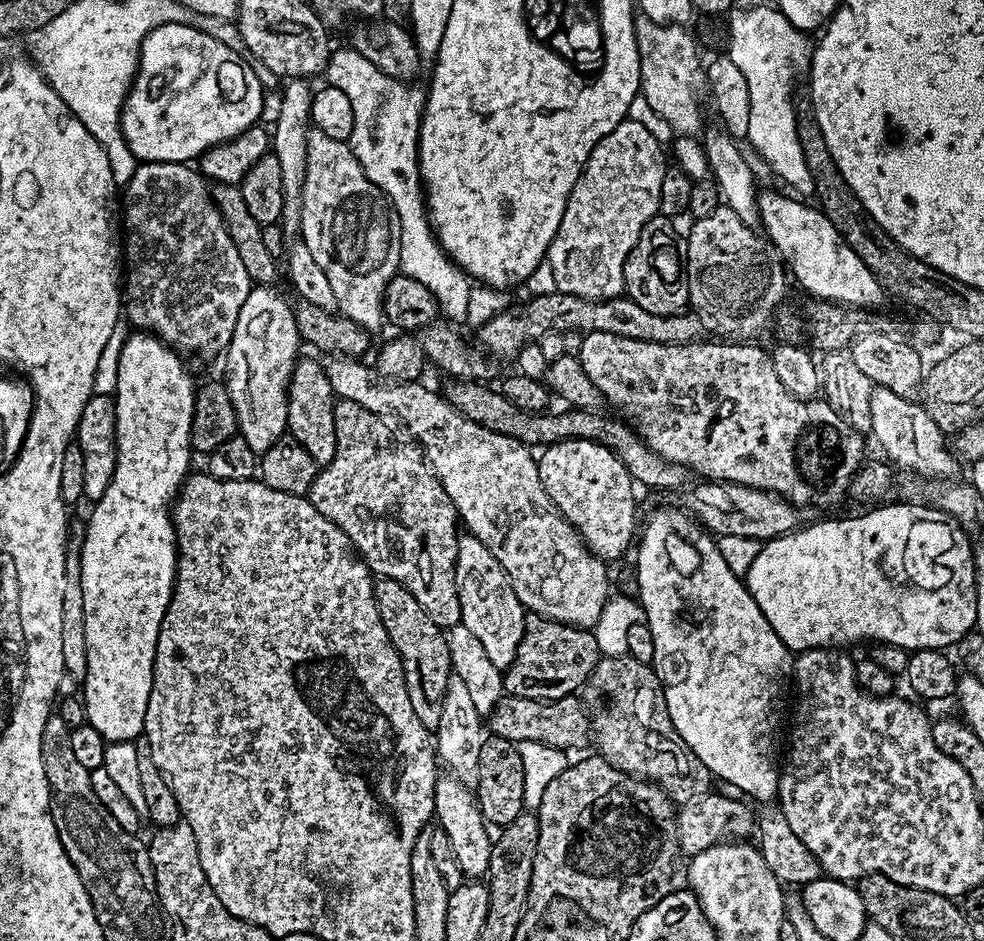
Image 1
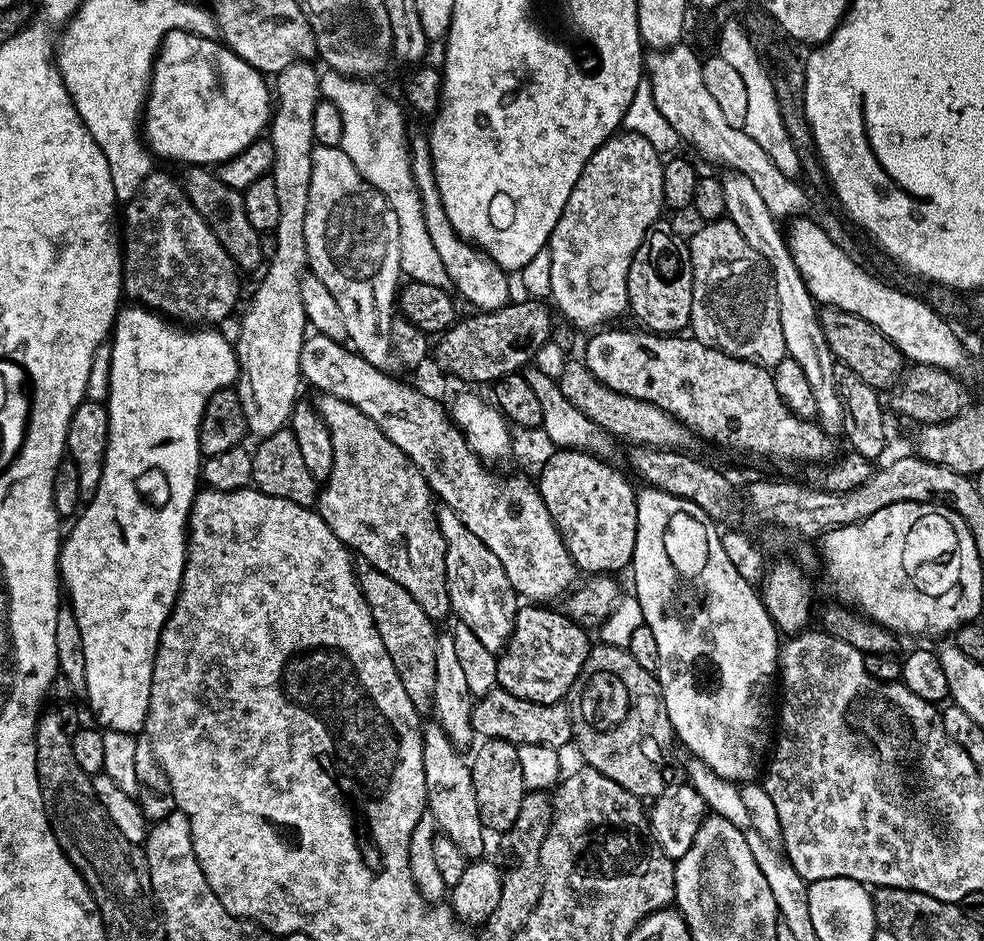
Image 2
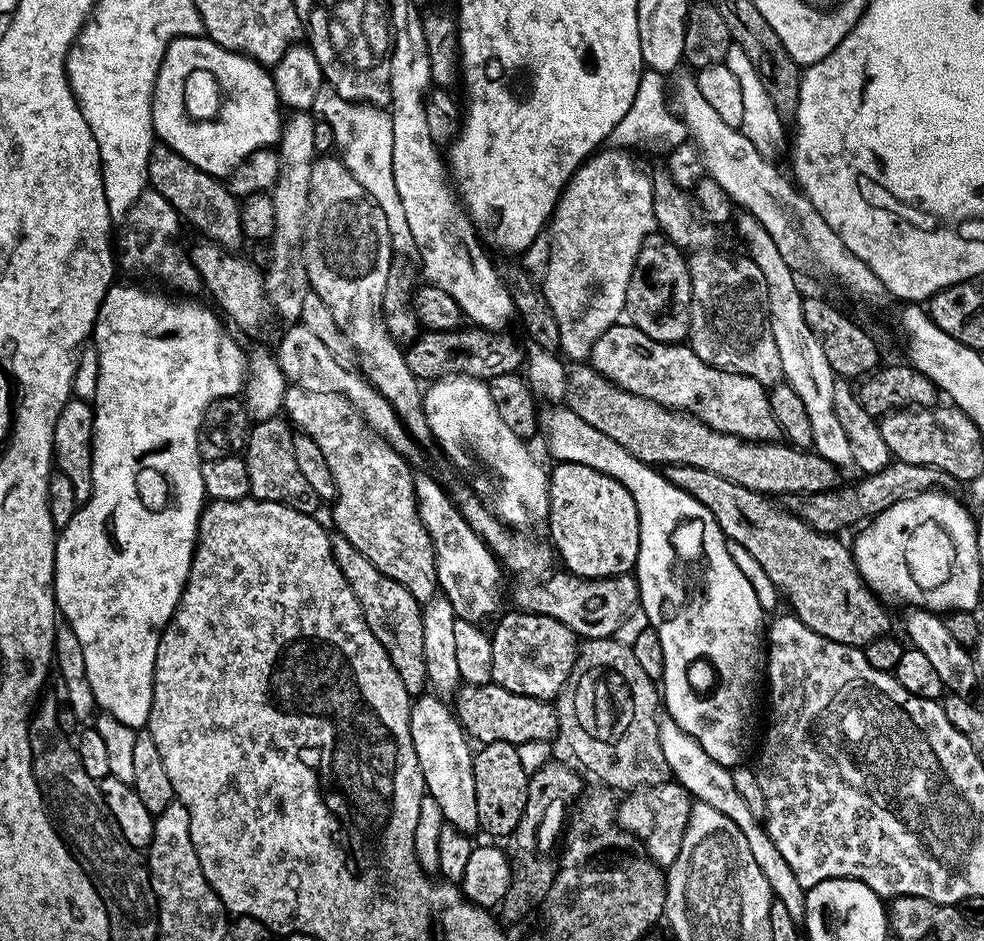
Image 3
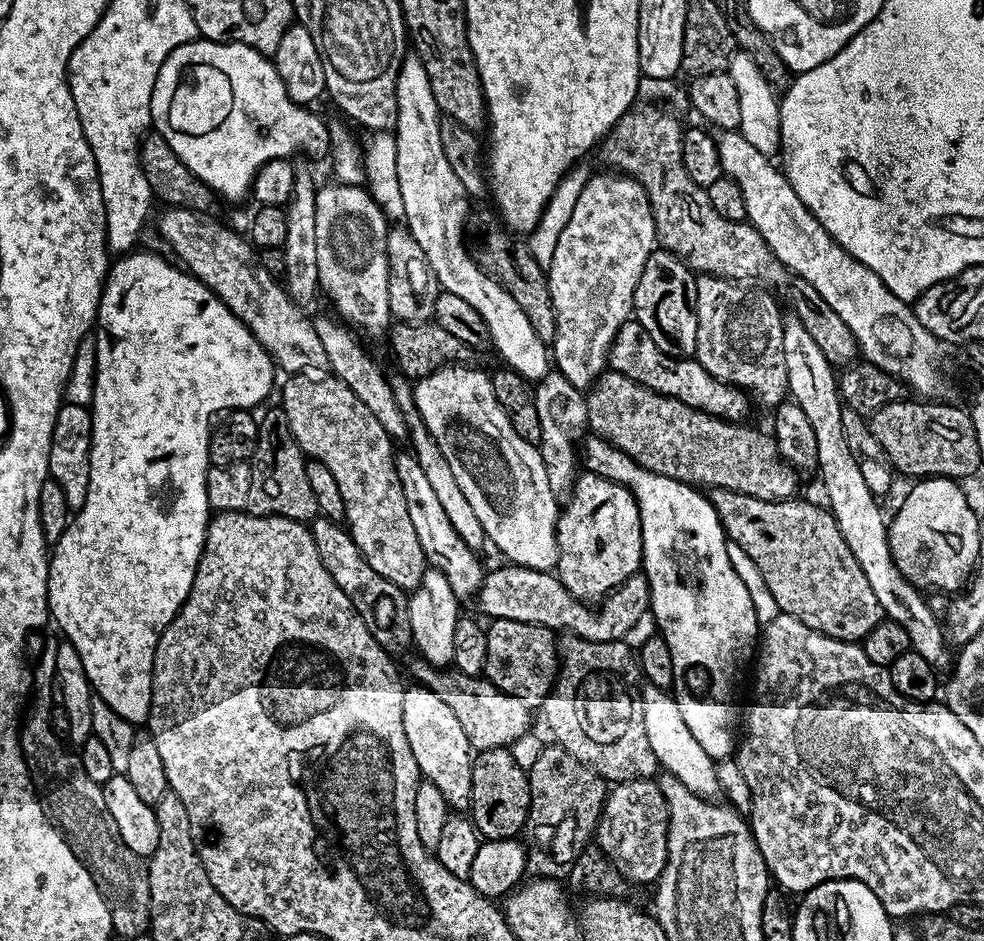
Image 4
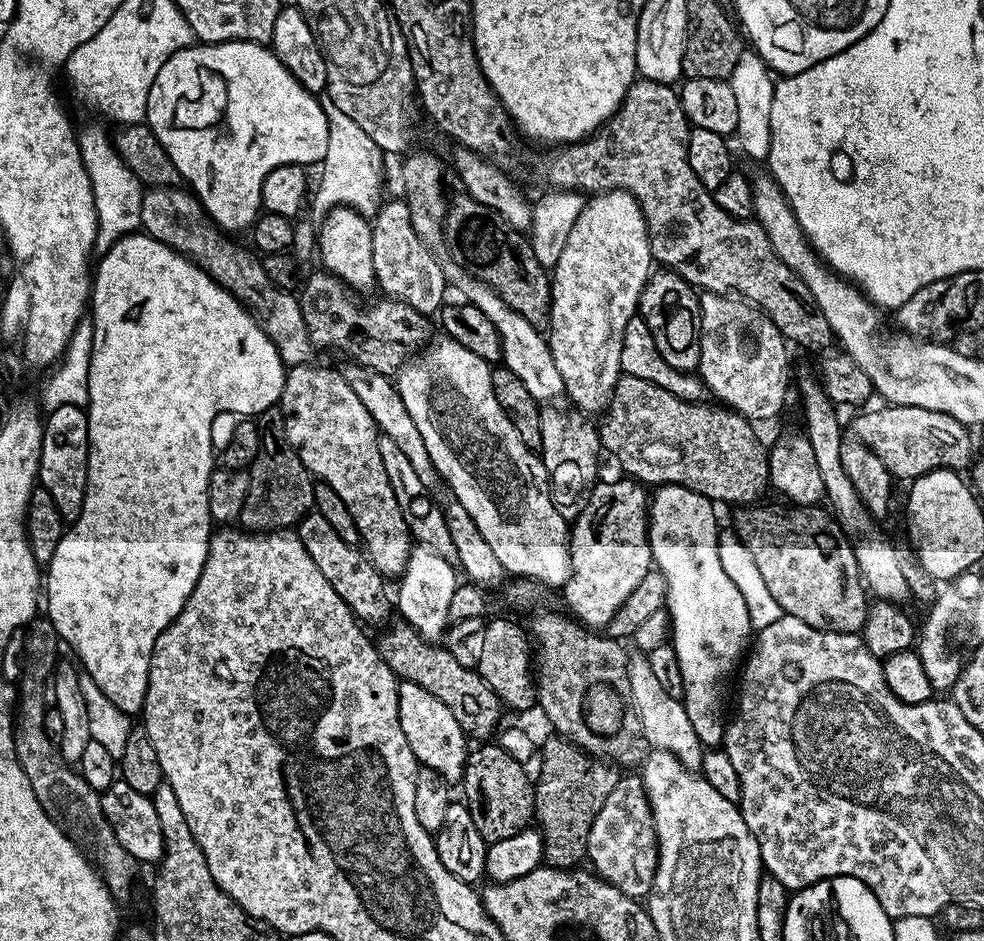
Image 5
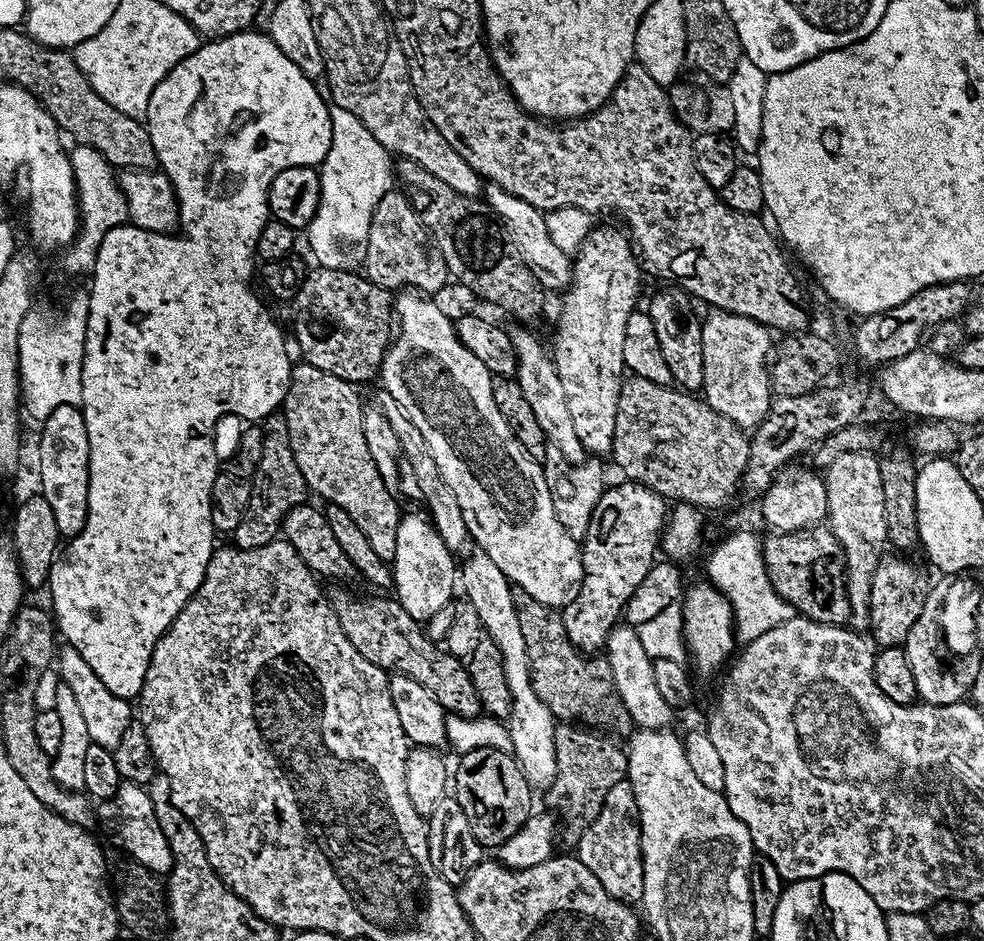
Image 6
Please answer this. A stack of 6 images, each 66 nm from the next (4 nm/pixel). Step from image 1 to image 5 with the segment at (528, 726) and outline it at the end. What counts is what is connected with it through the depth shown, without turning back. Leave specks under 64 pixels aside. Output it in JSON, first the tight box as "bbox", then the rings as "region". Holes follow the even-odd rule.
{"bbox":[378,622,506,738],"region":[[[397,622],[393,628],[387,628],[383,629],[385,632],[378,639],[378,647],[380,657],[397,678],[414,682],[422,686],[422,690],[430,690],[430,694],[434,694],[434,698],[438,698],[438,702],[442,702],[442,706],[446,706],[446,710],[450,710],[450,714],[458,718],[458,726],[462,726],[462,730],[469,737],[488,738],[492,731],[497,731],[496,723],[499,722],[500,715],[506,712],[505,705],[501,704],[498,694],[490,690],[490,686],[475,668],[462,666],[462,662],[456,661],[447,647],[424,640],[418,630],[408,624]]]}

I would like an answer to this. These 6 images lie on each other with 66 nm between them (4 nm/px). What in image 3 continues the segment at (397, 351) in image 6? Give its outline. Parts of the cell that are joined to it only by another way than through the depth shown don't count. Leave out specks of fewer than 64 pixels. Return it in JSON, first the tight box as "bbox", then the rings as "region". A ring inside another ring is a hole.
{"bbox":[424,376,549,530],"region":[[[469,376],[433,379],[424,392],[424,413],[433,439],[440,440],[441,448],[456,463],[457,470],[468,475],[471,491],[487,502],[505,525],[524,530],[527,524],[547,517],[549,473],[543,472],[539,462],[528,453],[529,445],[502,422],[485,381]]]}

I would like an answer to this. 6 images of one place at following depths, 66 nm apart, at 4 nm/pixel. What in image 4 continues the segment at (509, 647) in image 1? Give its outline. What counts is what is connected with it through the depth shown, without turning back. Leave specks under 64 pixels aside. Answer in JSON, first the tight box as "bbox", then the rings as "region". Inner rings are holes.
{"bbox":[395,450,486,602],"region":[[[405,450],[402,453],[399,451],[395,457],[396,473],[403,488],[403,496],[406,498],[410,522],[417,531],[425,561],[447,578],[457,600],[464,602],[468,597],[470,599],[475,597],[486,575],[485,568],[482,568],[477,558],[479,555],[475,549],[466,546],[466,542],[462,541],[458,532],[454,530],[454,526],[451,526],[446,510],[439,504],[439,499],[435,496],[435,491],[431,489],[426,474],[418,466],[415,455]]]}

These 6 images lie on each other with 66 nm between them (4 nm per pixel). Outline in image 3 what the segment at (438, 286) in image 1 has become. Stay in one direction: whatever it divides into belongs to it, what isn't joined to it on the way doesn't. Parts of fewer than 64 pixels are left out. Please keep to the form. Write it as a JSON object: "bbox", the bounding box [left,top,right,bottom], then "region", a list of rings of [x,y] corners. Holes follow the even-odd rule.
{"bbox":[314,86,414,249],"region":[[[327,86],[318,90],[314,108],[319,119],[328,123],[333,131],[338,159],[346,166],[346,170],[350,170],[350,174],[354,174],[354,178],[358,178],[358,186],[362,186],[362,190],[366,190],[366,194],[370,194],[370,198],[374,198],[374,202],[382,206],[382,214],[386,214],[386,224],[390,226],[393,249],[411,249],[414,244],[412,231],[406,222],[406,206],[404,199],[398,194],[394,178],[394,126],[391,111],[375,104],[365,104],[340,96]]]}

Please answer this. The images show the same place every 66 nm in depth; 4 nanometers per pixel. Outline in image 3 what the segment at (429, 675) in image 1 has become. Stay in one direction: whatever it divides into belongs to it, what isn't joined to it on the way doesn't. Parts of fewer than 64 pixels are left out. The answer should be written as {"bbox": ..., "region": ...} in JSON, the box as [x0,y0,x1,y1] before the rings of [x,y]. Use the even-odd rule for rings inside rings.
{"bbox":[331,534,429,697],"region":[[[336,534],[331,539],[334,562],[338,564],[338,570],[342,570],[350,590],[354,590],[354,598],[358,598],[370,634],[382,642],[382,650],[386,650],[394,670],[398,670],[398,678],[402,678],[402,686],[406,686],[409,697],[421,695],[429,687],[426,658],[422,654],[421,601],[415,600],[406,586],[382,574],[382,570],[378,570],[378,566],[374,566],[374,562],[370,562],[370,558],[366,558],[366,554],[345,536]]]}

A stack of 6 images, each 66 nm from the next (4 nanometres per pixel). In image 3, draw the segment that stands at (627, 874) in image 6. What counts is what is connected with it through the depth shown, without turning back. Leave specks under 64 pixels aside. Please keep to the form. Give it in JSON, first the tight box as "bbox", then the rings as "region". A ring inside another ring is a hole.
{"bbox":[618,782,691,864],"region":[[[665,782],[641,788],[625,796],[628,797],[621,799],[618,804],[618,823],[621,829],[639,841],[643,851],[655,864],[672,864],[681,849],[688,815],[691,812],[688,792],[680,784]]]}

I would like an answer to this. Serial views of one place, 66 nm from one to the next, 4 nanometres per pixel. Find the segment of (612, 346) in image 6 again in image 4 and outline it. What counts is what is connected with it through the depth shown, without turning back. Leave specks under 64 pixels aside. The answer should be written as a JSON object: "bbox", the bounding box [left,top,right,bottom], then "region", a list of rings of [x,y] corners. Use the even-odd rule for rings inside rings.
{"bbox":[546,170,657,390],"region":[[[604,170],[601,176],[589,175],[584,181],[578,202],[570,210],[570,220],[558,234],[554,258],[546,267],[550,298],[556,311],[556,333],[550,343],[555,371],[562,373],[575,388],[588,390],[609,367],[608,352],[616,331],[633,315],[634,286],[646,266],[646,258],[657,247],[656,227],[646,190],[631,176]]]}

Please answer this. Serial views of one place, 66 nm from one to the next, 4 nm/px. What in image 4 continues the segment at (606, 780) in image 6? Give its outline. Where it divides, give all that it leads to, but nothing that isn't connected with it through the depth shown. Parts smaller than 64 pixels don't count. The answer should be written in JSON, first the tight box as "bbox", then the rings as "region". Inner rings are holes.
{"bbox":[522,746,606,878],"region":[[[545,746],[542,754],[538,754],[538,762],[534,762],[534,766],[527,769],[527,773],[530,806],[522,833],[524,867],[527,875],[532,878],[564,878],[568,868],[570,872],[577,857],[585,849],[584,842],[587,838],[589,840],[590,834],[595,833],[600,822],[600,812],[604,809],[606,799],[606,781],[595,770],[588,768],[559,746]]]}

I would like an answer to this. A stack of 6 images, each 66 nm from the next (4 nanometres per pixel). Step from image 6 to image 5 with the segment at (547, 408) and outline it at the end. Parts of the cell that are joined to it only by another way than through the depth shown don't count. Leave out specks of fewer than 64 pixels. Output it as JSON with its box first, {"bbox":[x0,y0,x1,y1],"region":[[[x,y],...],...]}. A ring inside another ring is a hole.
{"bbox":[444,262,564,402],"region":[[[451,262],[444,264],[444,278],[451,287],[453,284],[454,287],[460,288],[461,294],[464,295],[461,297],[467,303],[478,306],[478,310],[482,310],[482,314],[486,314],[486,318],[490,318],[490,322],[494,322],[500,335],[503,367],[518,374],[519,380],[525,384],[526,390],[530,390],[530,394],[537,402],[559,401],[556,399],[564,396],[562,374],[558,374],[558,366],[554,366],[550,346],[540,331],[535,329],[530,322],[526,322],[526,318],[522,318],[514,309],[511,309],[494,289],[469,276],[456,264]]]}

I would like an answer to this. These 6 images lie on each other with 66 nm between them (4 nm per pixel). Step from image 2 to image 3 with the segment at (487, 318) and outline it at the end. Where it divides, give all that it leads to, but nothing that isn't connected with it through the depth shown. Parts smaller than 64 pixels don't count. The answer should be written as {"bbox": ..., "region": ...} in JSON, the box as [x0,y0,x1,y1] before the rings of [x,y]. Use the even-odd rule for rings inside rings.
{"bbox":[406,326,526,382],"region":[[[465,326],[454,332],[434,332],[431,330],[421,331],[413,344],[407,345],[406,355],[410,370],[421,381],[428,382],[433,378],[442,376],[469,376],[475,380],[493,380],[498,374],[510,374],[517,371],[525,363],[526,352],[516,345],[516,340],[512,336],[507,336],[507,331],[493,330],[490,328],[478,328],[475,326]]]}

